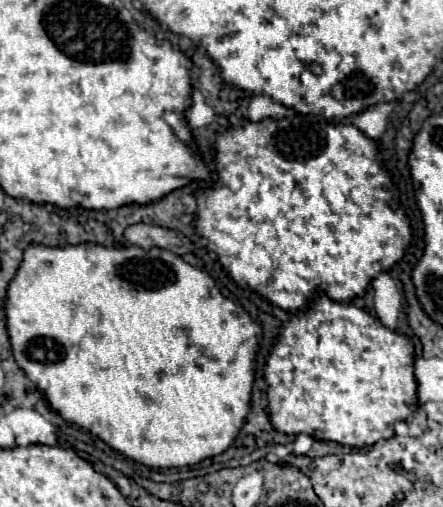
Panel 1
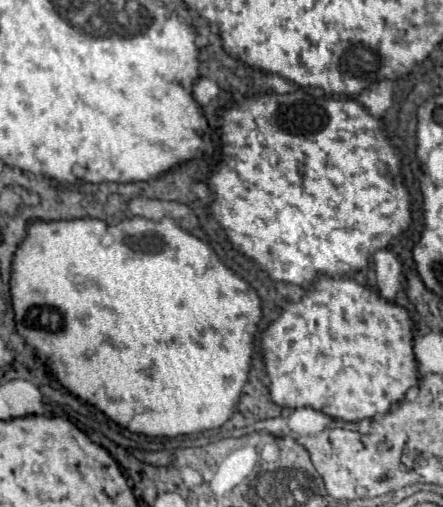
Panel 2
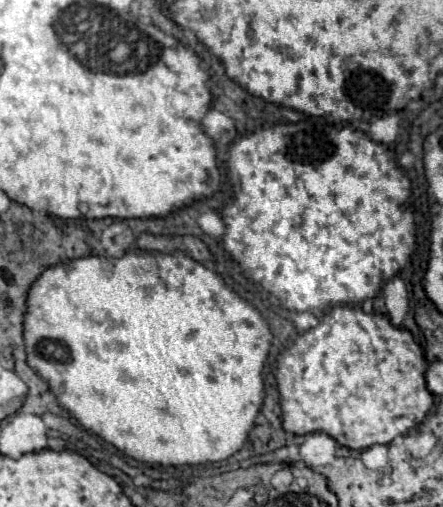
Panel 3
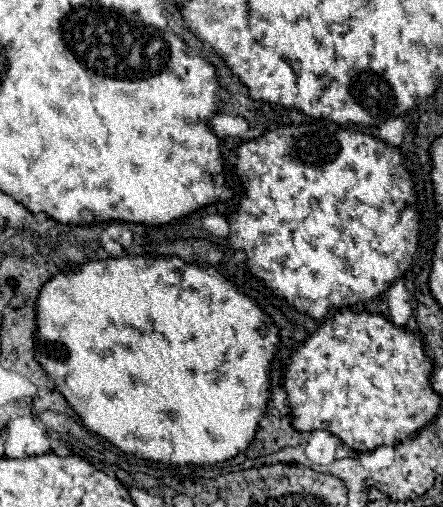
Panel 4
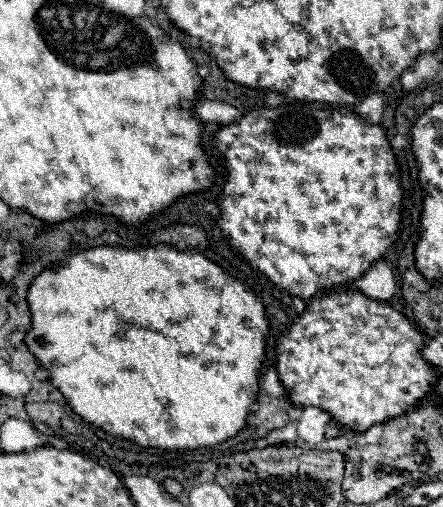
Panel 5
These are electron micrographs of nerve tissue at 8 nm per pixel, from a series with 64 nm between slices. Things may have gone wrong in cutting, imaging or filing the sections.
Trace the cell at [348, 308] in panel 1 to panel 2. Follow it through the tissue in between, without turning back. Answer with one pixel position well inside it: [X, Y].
[341, 349]

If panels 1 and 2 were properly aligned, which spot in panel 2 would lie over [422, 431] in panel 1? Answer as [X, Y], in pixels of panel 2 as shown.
[415, 406]

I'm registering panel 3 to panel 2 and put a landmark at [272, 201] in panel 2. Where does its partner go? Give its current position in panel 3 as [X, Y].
[275, 229]

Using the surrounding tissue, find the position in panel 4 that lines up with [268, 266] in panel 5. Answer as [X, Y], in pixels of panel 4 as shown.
[287, 286]

